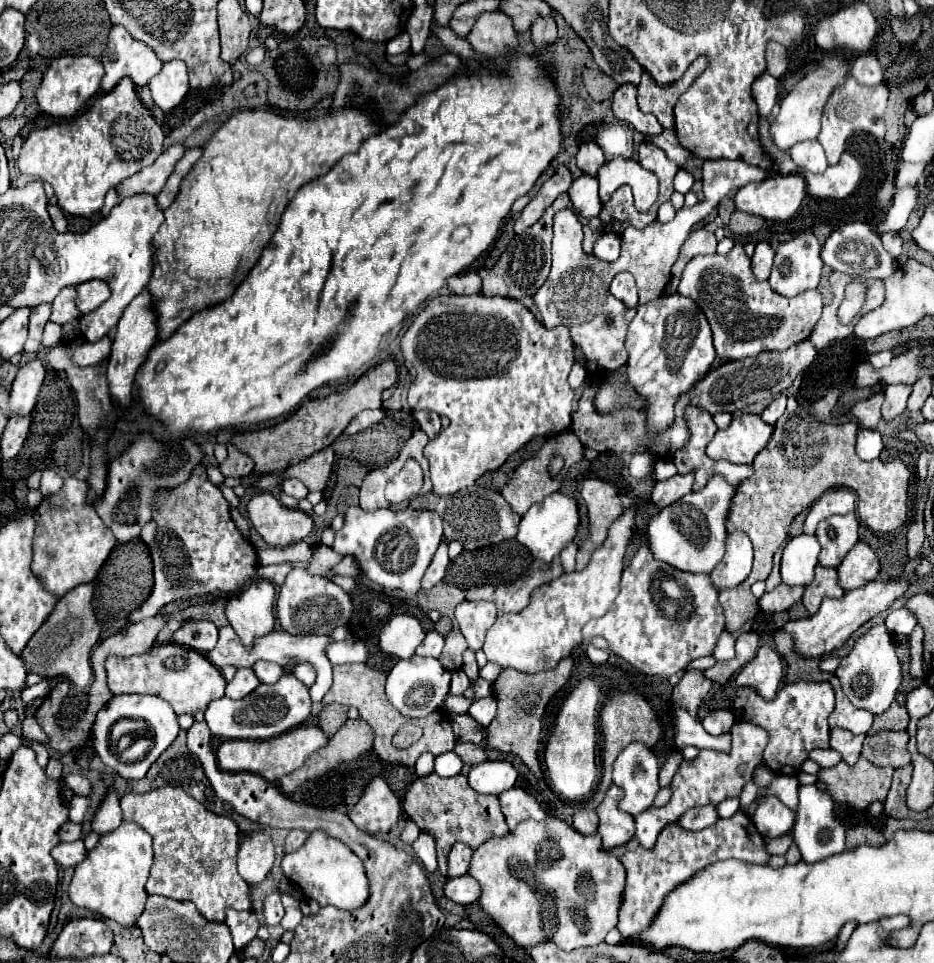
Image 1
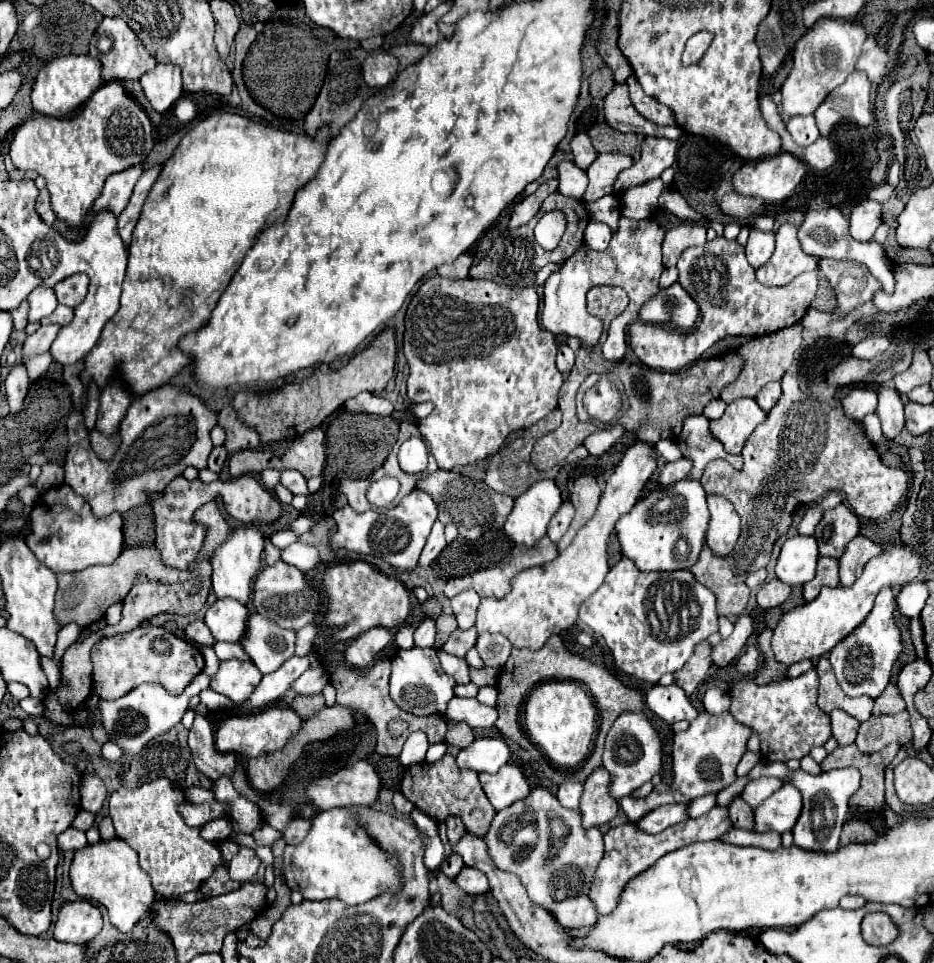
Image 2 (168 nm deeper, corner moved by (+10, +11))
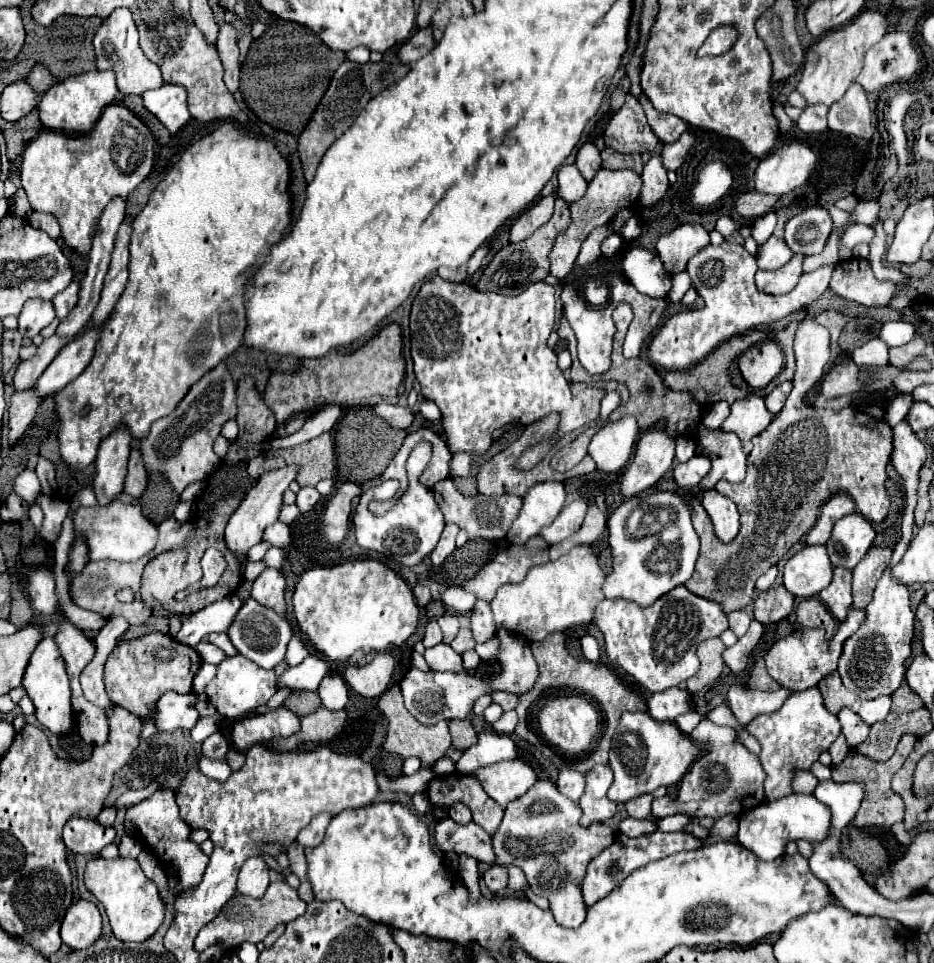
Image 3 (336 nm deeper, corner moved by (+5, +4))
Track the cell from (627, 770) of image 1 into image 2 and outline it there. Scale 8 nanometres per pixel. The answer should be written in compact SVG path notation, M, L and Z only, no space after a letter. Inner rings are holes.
M621 713L621 717L617 717L605 739L603 767L611 775L609 795L615 797L617 801L625 795L631 795L637 787L651 781L651 777L661 771L661 765L663 765L661 739L651 721L643 713Z

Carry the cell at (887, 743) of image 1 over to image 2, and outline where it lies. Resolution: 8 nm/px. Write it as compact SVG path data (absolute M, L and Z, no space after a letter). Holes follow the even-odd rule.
M901 711L895 715L871 715L865 723L861 723L855 743L863 753L877 753L893 741L905 745L911 739L913 731L909 713Z

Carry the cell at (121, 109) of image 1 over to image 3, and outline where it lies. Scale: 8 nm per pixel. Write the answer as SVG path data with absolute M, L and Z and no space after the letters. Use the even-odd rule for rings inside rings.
M110 104L88 134L68 136L42 130L22 154L20 180L34 210L56 216L64 242L86 254L96 222L114 196L126 198L152 170L156 140L150 128L126 106Z

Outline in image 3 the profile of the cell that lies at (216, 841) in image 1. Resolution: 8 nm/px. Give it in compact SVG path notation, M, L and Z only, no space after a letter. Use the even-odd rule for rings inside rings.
M158 790L144 802L130 806L126 810L124 822L130 824L130 828L142 836L144 844L150 848L150 852L158 858L162 866L170 866L174 870L174 876L178 878L178 884L182 890L190 890L200 884L204 876L204 868L208 864L208 856L200 850L196 842L190 840L192 830L178 816L174 790Z

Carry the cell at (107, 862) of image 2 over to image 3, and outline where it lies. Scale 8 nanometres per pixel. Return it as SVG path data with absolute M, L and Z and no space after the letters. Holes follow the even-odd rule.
M96 856L88 862L84 872L84 884L92 896L102 902L106 916L110 920L112 932L124 942L144 942L150 938L164 920L164 902L158 894L156 884L144 876L140 864L132 858L112 858L106 860Z

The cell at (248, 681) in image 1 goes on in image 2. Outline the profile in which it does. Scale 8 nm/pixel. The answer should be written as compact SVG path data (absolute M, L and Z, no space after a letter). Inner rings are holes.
M227 659L219 663L219 669L211 677L209 687L219 695L225 695L231 703L239 705L251 697L261 677L261 671L251 661Z

